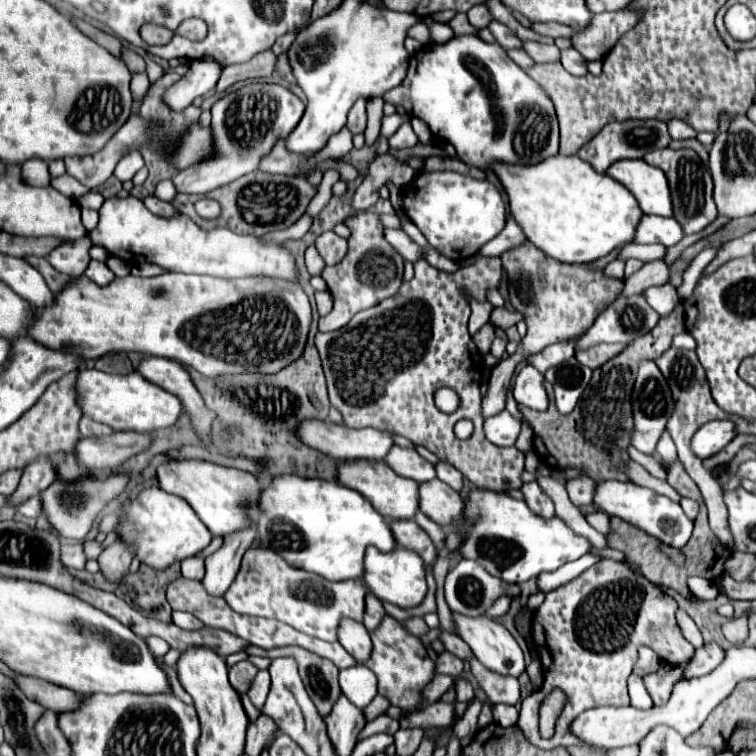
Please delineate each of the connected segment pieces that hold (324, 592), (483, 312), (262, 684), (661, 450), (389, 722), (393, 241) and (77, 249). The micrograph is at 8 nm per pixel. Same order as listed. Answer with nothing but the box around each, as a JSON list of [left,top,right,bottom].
[[224,549,366,643],[468,301,492,335],[248,671,270,709],[656,431,676,463],[360,715,400,739],[384,229,422,261],[46,237,92,277]]

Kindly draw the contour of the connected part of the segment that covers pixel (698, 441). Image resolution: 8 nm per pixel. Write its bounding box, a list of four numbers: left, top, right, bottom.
[692,421,734,459]

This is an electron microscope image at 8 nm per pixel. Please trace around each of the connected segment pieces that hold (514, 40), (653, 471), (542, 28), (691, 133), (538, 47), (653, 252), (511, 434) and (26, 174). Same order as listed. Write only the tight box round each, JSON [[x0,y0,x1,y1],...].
[[488,19,520,49],[628,446,666,480],[532,23,574,37],[668,119,696,139],[522,41,560,63],[617,243,664,263],[484,411,522,447],[22,159,50,185]]

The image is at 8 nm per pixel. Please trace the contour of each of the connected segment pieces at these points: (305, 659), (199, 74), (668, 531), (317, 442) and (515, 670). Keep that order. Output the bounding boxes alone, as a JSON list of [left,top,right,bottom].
[[246,645,342,717],[164,61,222,111],[594,481,692,549],[298,421,394,461],[454,613,526,677]]

